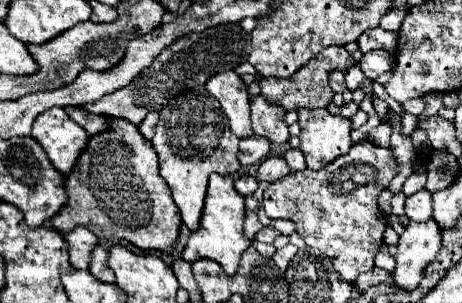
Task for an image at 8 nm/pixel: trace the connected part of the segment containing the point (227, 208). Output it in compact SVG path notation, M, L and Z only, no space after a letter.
M214 172L208 182L208 196L204 202L204 216L200 216L200 228L196 232L190 232L182 258L186 262L194 262L198 258L212 258L224 268L224 272L234 274L238 270L242 252L250 246L250 242L242 234L242 220L244 220L244 196L240 196L234 190L234 178L230 174L222 176Z

